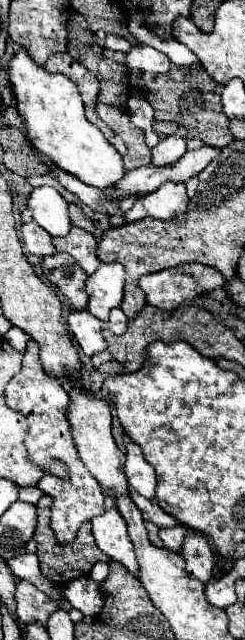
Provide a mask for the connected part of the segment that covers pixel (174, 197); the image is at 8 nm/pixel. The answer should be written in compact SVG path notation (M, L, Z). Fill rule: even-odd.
M167 181L163 183L157 191L143 195L135 201L131 211L127 211L125 221L133 223L145 217L155 217L155 219L173 219L177 213L187 211L187 193L185 193L185 183L173 183Z

